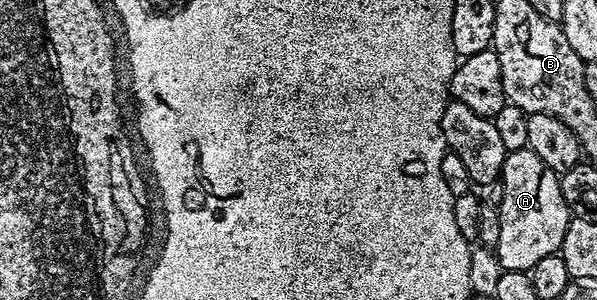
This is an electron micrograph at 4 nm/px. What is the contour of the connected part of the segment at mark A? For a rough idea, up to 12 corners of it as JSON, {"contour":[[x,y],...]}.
{"contour":[[506,154],[502,271],[560,252],[571,218],[558,172]]}

